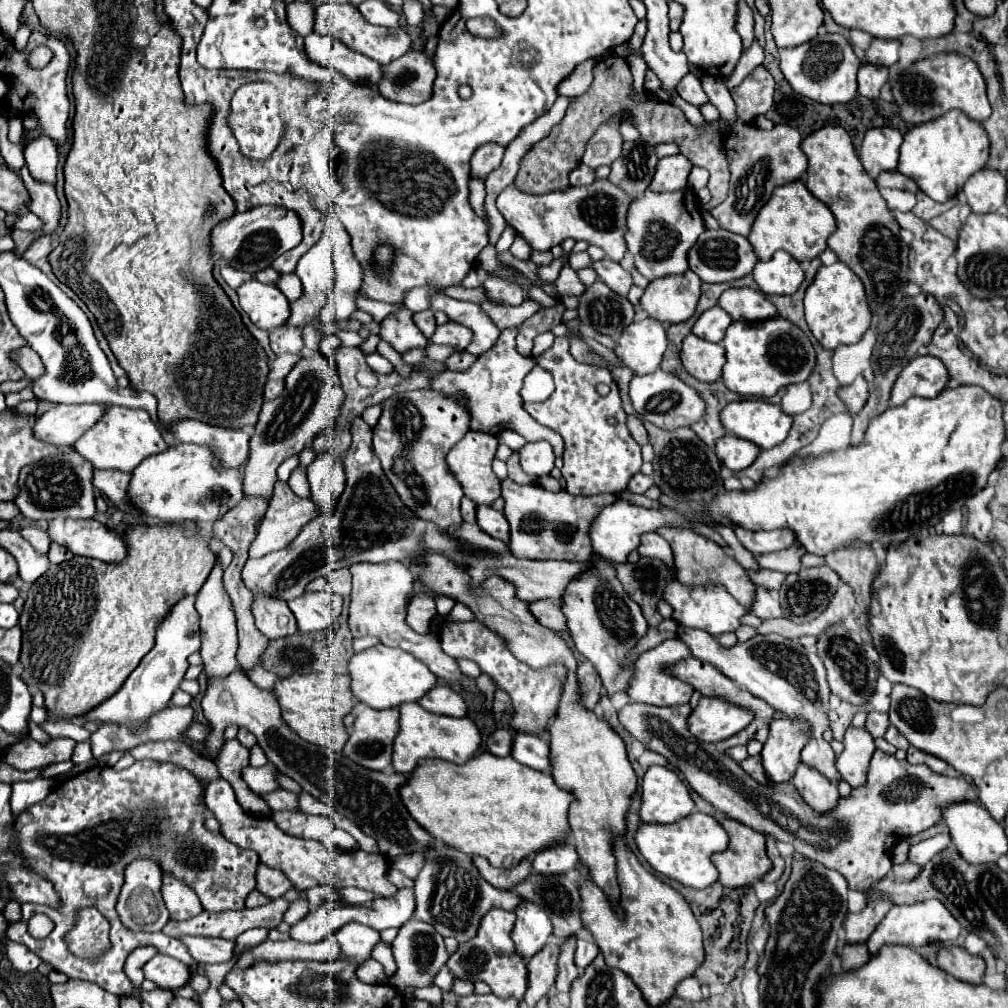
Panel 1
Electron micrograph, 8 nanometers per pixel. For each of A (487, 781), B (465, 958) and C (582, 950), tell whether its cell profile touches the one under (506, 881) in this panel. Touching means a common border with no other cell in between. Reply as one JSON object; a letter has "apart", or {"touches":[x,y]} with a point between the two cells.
{"A":{"touches":[497,866]},"B":"apart","C":"apart"}

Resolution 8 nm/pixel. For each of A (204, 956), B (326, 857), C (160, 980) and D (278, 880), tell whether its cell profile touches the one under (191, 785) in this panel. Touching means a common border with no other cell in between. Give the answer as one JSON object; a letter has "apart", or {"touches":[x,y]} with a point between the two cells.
{"A":{"touches":[188,951]},"B":{"touches":[239,846]},"C":{"touches":[178,960]},"D":{"touches":[255,876]}}

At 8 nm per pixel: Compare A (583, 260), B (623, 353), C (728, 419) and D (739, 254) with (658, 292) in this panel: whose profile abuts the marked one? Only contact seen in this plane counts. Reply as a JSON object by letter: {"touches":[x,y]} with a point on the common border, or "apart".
{"A":"apart","B":{"touches":[658,320]},"C":"apart","D":{"touches":[696,274]}}

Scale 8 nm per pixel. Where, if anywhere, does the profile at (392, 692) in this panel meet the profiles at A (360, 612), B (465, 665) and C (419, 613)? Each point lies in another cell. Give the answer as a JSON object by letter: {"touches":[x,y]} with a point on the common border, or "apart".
{"A":{"touches":[410,654]},"B":"apart","C":"apart"}

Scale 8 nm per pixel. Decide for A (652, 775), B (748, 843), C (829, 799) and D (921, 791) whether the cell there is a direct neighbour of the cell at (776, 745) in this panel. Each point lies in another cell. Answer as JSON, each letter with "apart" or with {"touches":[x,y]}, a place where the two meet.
{"A":"apart","B":"apart","C":{"touches":[794,771]},"D":{"touches":[778,783]}}

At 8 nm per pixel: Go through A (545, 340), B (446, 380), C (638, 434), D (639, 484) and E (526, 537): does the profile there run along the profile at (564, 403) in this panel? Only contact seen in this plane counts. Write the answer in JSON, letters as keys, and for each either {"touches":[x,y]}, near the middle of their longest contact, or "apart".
{"A":{"touches":[547,348]},"B":{"touches":[545,426]},"C":{"touches":[630,433]},"D":{"touches":[631,479]},"E":{"touches":[589,494]}}

